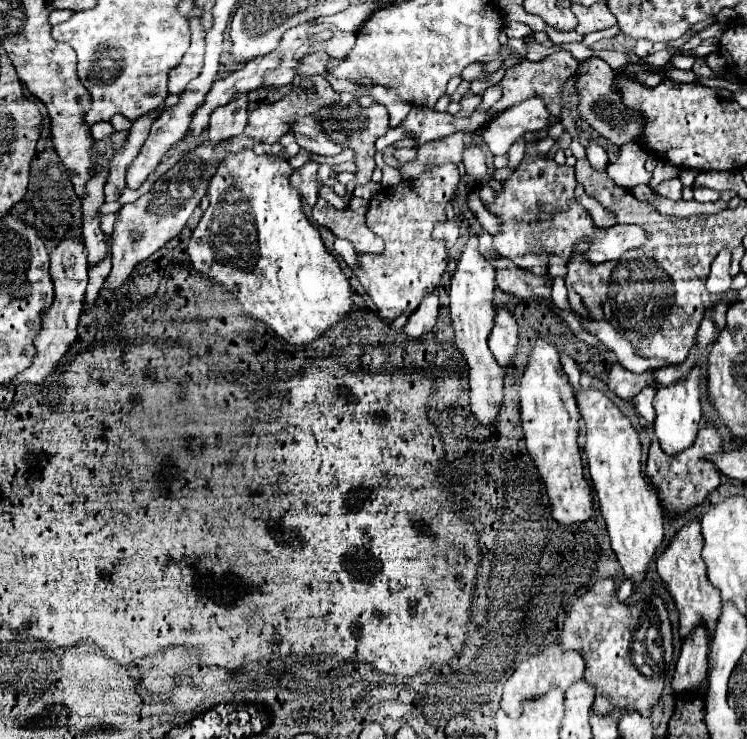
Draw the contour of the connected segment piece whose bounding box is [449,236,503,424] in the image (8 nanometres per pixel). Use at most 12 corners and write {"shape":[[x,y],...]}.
{"shape":[[471,236],[451,280],[451,320],[469,366],[471,412],[503,400],[493,328],[495,268]]}

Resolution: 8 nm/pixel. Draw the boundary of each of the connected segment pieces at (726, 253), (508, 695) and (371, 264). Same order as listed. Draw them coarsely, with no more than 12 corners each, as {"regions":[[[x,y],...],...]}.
{"regions":[[[721,250],[711,264],[707,290],[723,294],[731,286],[731,250]],[[561,642],[523,660],[503,688],[501,708],[521,714],[521,700],[567,690],[585,662]],[[443,164],[371,198],[381,256],[353,274],[381,318],[415,312],[449,254],[433,240],[459,172]]]}

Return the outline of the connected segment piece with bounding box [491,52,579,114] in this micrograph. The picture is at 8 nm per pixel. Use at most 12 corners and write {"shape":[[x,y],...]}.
{"shape":[[571,52],[507,68],[503,112],[531,96],[543,96],[559,114],[563,82],[577,70]]}

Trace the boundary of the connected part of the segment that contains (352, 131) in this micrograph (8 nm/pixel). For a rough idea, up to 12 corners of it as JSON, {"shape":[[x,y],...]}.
{"shape":[[379,102],[367,108],[333,106],[319,114],[323,128],[357,158],[357,184],[371,181],[375,142],[389,130]]}

